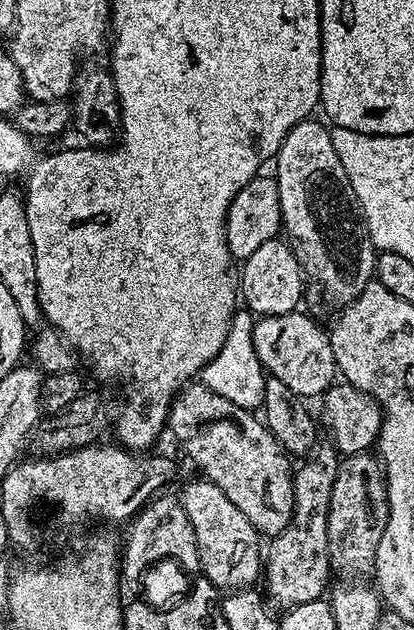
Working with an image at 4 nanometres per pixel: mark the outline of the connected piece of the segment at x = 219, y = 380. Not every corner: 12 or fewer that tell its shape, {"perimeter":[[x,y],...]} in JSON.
{"perimeter":[[233,313],[219,354],[200,381],[249,411],[265,403],[267,374],[255,354],[256,319]]}

